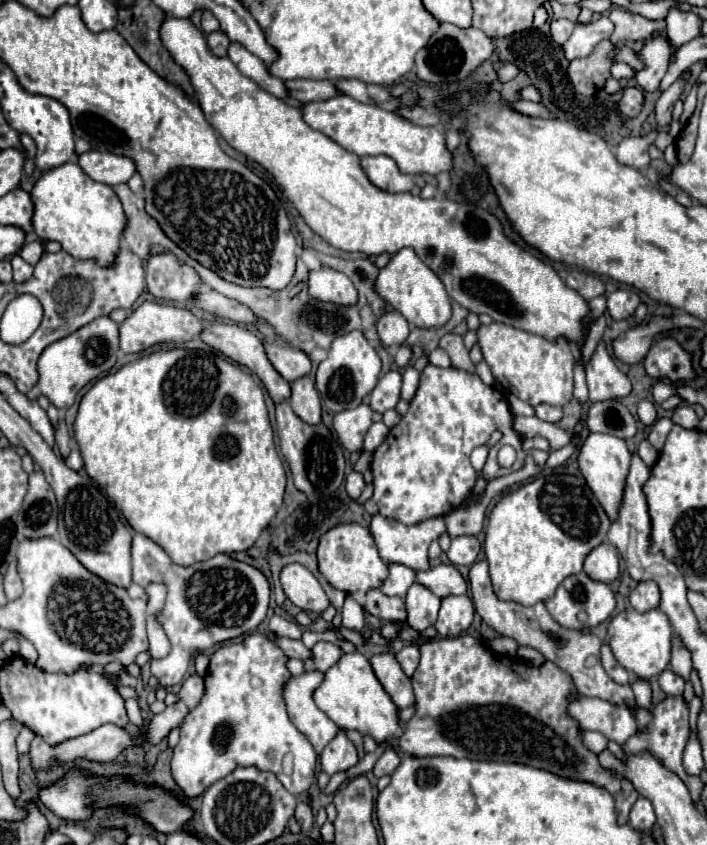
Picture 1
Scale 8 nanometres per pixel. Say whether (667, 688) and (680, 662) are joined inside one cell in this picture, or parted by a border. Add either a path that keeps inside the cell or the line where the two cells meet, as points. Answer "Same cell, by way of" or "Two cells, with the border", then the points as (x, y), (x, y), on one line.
Two cells, with the border (668, 668), (672, 669), (674, 671), (674, 674), (677, 674), (678, 676), (680, 676), (680, 678), (683, 678), (686, 682)

